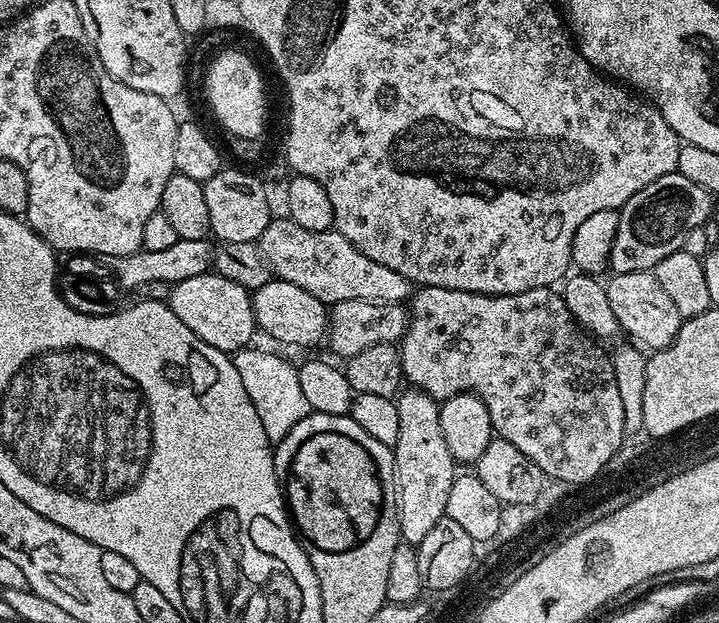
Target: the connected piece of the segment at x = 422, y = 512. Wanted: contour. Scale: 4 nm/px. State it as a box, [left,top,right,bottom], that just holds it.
[394,387,458,546]

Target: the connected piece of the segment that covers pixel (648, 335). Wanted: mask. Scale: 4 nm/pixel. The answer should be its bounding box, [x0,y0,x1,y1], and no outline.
[604,271,682,350]

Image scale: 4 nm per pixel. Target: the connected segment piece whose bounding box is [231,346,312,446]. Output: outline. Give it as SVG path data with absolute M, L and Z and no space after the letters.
M249 346L231 353L238 374L242 374L242 386L246 386L246 394L250 394L250 402L254 402L254 410L258 410L258 418L262 418L262 430L266 430L269 445L279 444L302 418L312 411L310 402L306 402L302 386L298 383L298 368L284 356L276 352L267 352L264 348Z

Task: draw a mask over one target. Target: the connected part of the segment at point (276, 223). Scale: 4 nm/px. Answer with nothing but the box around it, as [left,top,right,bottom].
[260,218,414,306]

